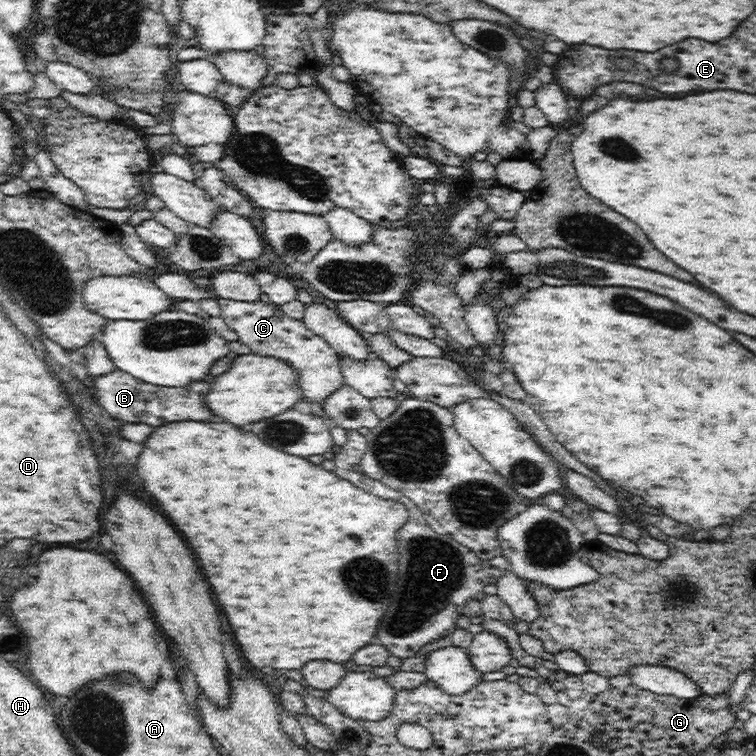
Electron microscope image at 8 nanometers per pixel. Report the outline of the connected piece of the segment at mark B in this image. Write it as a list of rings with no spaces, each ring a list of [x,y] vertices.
[[[116,369],[108,374],[92,378],[94,388],[98,390],[98,400],[113,419],[125,420],[127,423],[150,424],[162,426],[176,420],[214,420],[212,410],[204,402],[204,394],[210,392],[210,382],[196,382],[184,388],[168,388],[144,382],[123,370]]]

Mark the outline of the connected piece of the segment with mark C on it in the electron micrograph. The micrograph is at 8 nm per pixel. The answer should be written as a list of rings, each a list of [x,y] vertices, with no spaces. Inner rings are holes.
[[[266,297],[255,301],[226,298],[218,298],[217,301],[223,320],[236,331],[240,342],[250,346],[252,353],[284,359],[298,371],[298,383],[302,389],[301,407],[312,401],[322,404],[325,398],[345,384],[339,365],[340,356],[330,343],[310,331],[303,320],[288,318],[280,305],[268,301]]]

